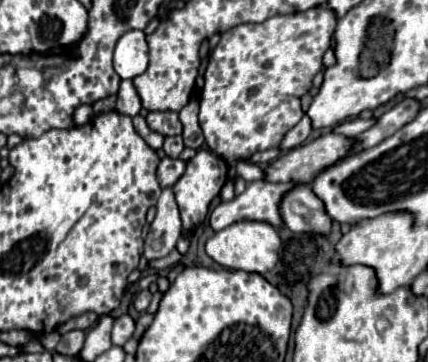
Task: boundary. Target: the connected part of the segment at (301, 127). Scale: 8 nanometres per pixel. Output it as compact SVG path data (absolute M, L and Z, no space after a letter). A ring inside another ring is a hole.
M303 115L303 119L283 137L283 141L281 141L281 147L283 149L293 149L293 147L299 147L307 137L309 137L309 133L311 133L313 129L311 129L311 121L309 121L309 117L307 115Z

